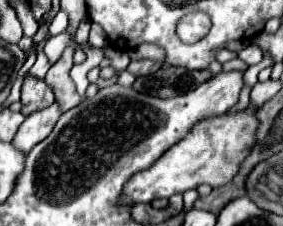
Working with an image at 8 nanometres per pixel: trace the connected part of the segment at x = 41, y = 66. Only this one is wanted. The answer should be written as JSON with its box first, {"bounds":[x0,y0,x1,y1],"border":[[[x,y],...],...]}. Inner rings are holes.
{"bounds":[29,50,49,78],"border":[[[41,50],[41,52],[37,52],[37,62],[33,64],[33,68],[29,70],[31,74],[35,74],[35,76],[39,76],[39,78],[43,78],[45,76],[45,72],[47,72],[47,66],[49,62],[47,62],[47,54]]]}

